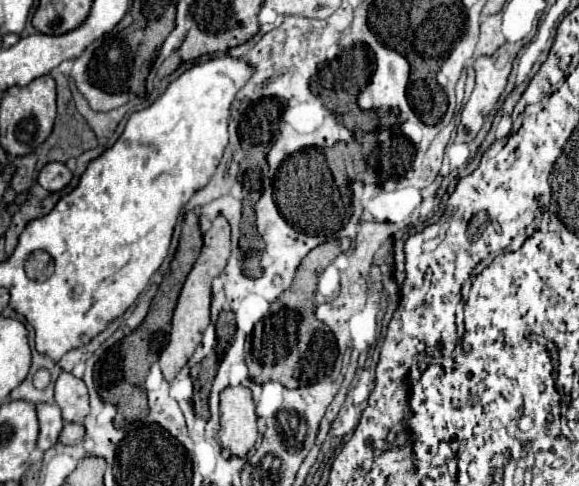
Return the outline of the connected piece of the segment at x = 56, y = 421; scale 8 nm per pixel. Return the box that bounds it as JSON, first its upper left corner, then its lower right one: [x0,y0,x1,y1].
[36,404,64,450]

